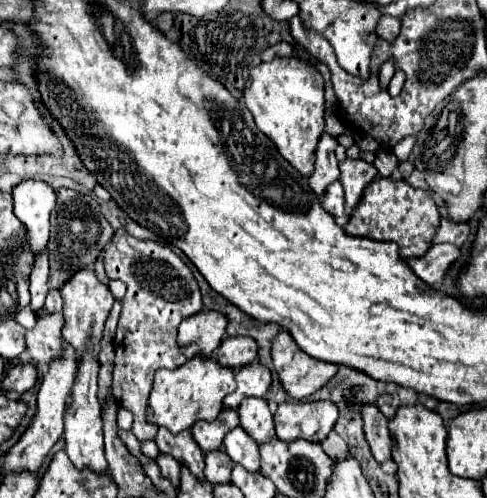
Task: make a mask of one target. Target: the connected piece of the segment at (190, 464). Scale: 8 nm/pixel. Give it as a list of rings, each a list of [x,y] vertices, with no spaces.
[[[159,428],[157,436],[155,436],[155,442],[159,446],[159,450],[163,454],[169,454],[173,456],[175,460],[179,460],[183,466],[189,468],[189,472],[199,480],[203,482],[203,452],[199,450],[199,446],[195,446],[195,442],[191,442],[191,430],[185,430],[183,434],[171,434],[169,430],[163,430]]]

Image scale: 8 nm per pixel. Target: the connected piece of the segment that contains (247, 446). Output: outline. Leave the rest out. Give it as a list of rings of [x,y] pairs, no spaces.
[[[235,428],[231,430],[231,434],[227,434],[227,438],[223,440],[223,450],[235,464],[241,464],[247,472],[259,470],[259,444],[243,428]]]

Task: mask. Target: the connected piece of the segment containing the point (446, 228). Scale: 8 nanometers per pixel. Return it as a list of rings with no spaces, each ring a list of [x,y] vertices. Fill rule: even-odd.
[[[433,194],[437,206],[439,206],[439,214],[441,214],[441,224],[437,228],[437,234],[433,236],[433,242],[449,242],[449,244],[455,244],[455,246],[463,246],[467,236],[469,236],[469,226],[467,224],[455,224],[447,218],[447,206],[445,202]]]

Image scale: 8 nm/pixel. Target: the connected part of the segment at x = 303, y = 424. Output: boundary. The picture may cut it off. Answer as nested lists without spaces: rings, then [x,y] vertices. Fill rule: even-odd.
[[[329,400],[321,402],[283,402],[279,404],[275,412],[275,430],[277,438],[283,442],[293,442],[293,440],[309,440],[309,442],[323,442],[327,434],[333,430],[337,422],[337,406]]]

